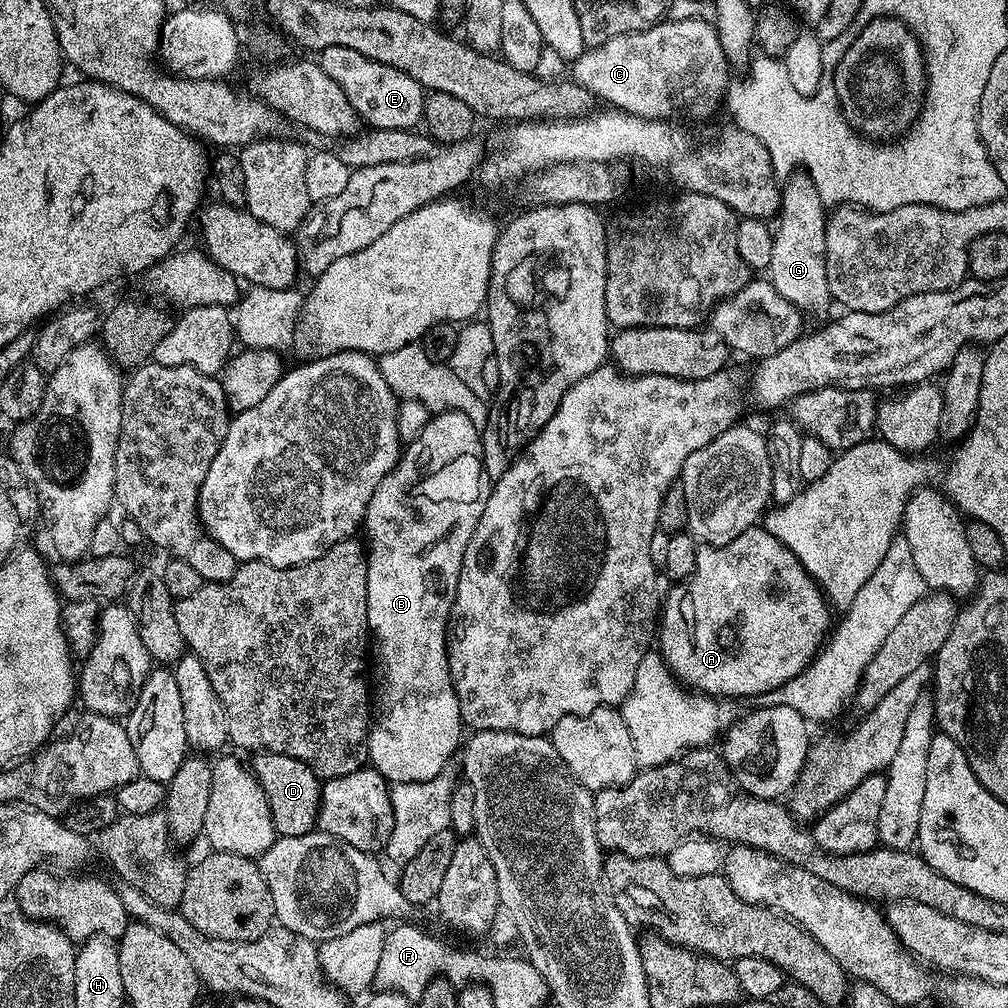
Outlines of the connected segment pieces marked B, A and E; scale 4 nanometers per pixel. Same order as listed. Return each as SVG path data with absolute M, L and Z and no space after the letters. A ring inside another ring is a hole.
M441 412L439 414L433 415L431 417L432 421L425 426L424 429L420 432L420 437L413 442L412 445L405 447L403 449L400 463L396 465L394 471L390 474L386 474L386 478L382 478L382 482L378 486L378 490L374 490L374 498L370 498L370 506L368 507L368 515L366 517L366 529L368 528L368 540L367 543L370 547L367 549L368 554L368 630L371 636L371 639L374 641L374 664L380 667L380 717L375 717L374 723L371 725L370 731L368 733L368 758L371 764L371 767L375 768L381 773L388 781L389 785L394 784L405 784L406 782L426 782L430 778L434 778L438 773L445 771L449 767L448 759L452 755L457 755L458 749L462 744L462 736L460 740L460 728L462 729L462 721L460 718L460 707L458 706L458 698L456 697L456 688L452 685L452 672L448 668L448 630L450 627L450 617L452 614L452 603L456 597L456 587L458 586L458 578L460 577L460 571L462 570L462 558L466 554L466 546L470 542L470 538L474 534L474 530L478 526L478 518L482 518L482 510L484 509L484 499L486 496L486 484L484 488L484 468L480 465L480 459L484 456L484 448L480 445L480 436L481 433L477 430L474 425L470 422L470 418L466 418L466 414L461 412ZM436 496L440 500L445 500L446 503L437 510L436 516L428 516L427 508L428 504L432 504L436 500Z
M763 526L742 530L734 542L700 546L697 566L686 587L692 609L663 609L658 624L658 648L672 672L697 693L713 698L775 693L816 659L830 632L830 604L815 577L778 537Z
M330 46L321 48L318 52L320 69L346 94L350 106L354 106L356 115L365 125L378 128L407 128L415 129L424 118L424 97L426 90L410 74L402 74L394 66L386 66L382 62L374 62L358 50Z

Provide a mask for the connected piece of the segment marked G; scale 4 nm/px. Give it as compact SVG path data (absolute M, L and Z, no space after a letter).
M805 169L793 171L785 180L788 181L783 181L781 187L781 208L778 213L780 222L773 233L772 260L768 269L768 278L775 289L797 308L806 312L807 310L822 312L832 304L829 294L829 278L825 268L828 210L812 177Z

